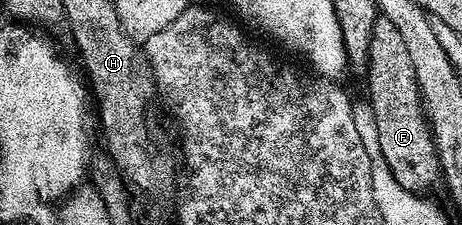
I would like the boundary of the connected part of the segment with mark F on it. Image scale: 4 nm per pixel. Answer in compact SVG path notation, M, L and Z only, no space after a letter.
M378 16L371 27L369 62L365 65L363 76L369 84L367 104L375 115L381 160L387 163L391 175L395 175L395 183L399 183L399 187L412 193L428 194L428 189L435 188L442 180L437 145L421 104L411 54L407 52L399 27L383 16Z

